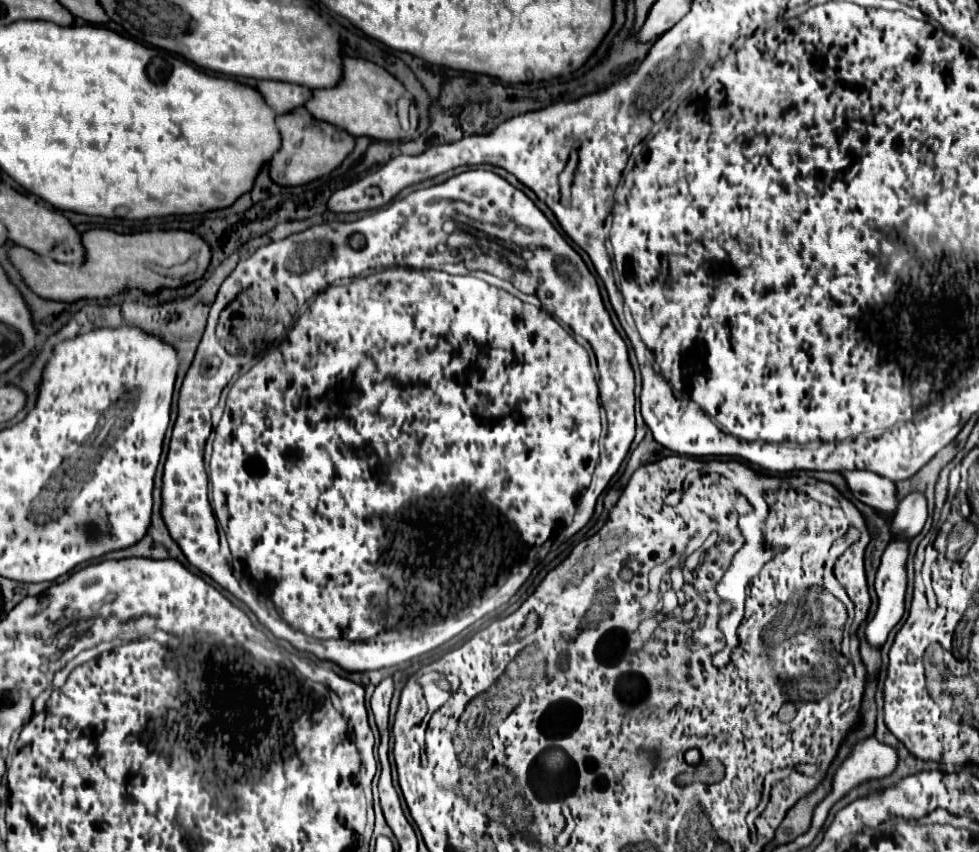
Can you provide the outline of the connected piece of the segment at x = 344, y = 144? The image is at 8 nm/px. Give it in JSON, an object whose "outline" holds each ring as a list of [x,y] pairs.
{"outline":[[[303,106],[291,110],[289,114],[279,114],[277,130],[281,134],[281,146],[269,162],[269,176],[281,186],[301,186],[331,172],[345,160],[355,144],[355,138],[351,134],[327,122],[313,120],[313,116],[305,112]]]}

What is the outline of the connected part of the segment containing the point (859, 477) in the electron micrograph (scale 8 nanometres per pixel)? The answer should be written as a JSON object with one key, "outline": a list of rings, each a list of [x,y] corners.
{"outline":[[[843,470],[841,474],[857,500],[885,514],[889,512],[889,516],[895,514],[897,496],[895,496],[895,484],[891,480],[867,470]]]}

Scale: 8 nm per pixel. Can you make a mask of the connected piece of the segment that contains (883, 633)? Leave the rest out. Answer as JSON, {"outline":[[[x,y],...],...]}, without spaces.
{"outline":[[[895,538],[883,558],[881,558],[881,566],[877,570],[877,578],[875,578],[875,592],[879,598],[879,606],[877,612],[873,616],[873,620],[867,624],[865,628],[865,638],[869,642],[871,648],[881,648],[889,636],[889,632],[893,630],[893,626],[901,620],[903,610],[905,610],[905,588],[907,588],[907,574],[905,574],[905,560],[907,560],[907,540]]]}

